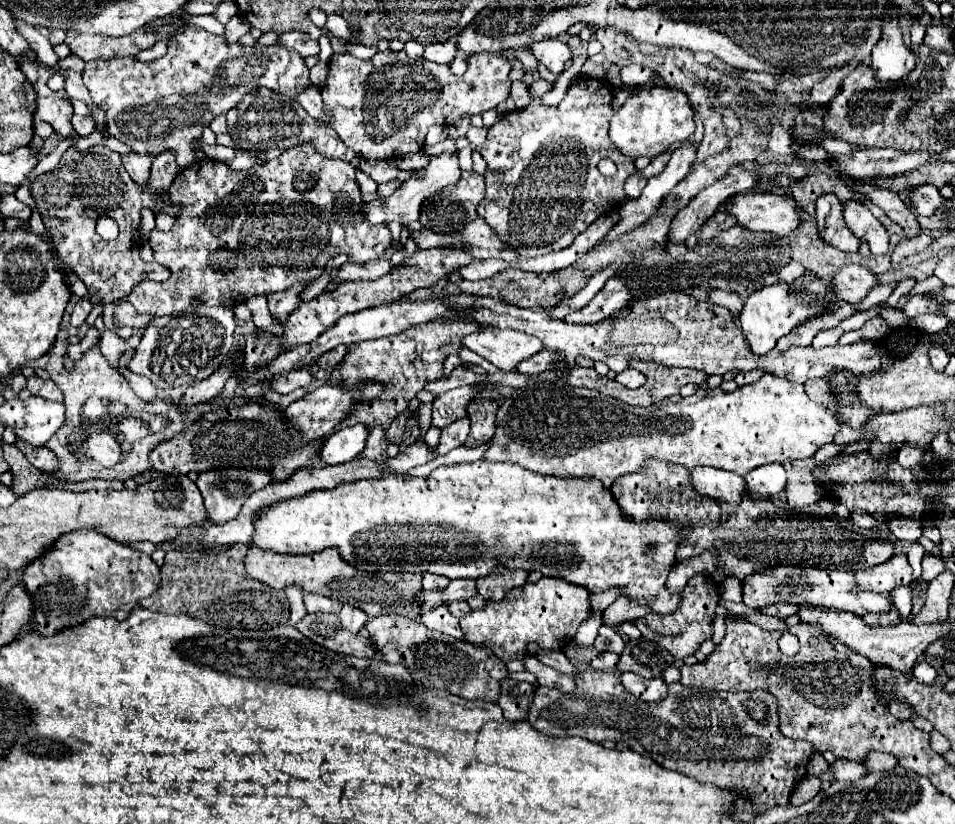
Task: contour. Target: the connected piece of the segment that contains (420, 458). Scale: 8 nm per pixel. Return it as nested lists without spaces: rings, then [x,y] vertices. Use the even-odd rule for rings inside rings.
[[[415,442],[411,446],[407,446],[397,458],[387,458],[385,464],[389,468],[389,474],[395,476],[395,474],[405,474],[409,468],[425,464],[431,458],[435,458],[435,456],[429,452],[429,446],[425,442]]]

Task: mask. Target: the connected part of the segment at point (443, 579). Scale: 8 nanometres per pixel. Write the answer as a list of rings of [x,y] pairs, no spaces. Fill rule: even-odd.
[[[423,574],[423,588],[435,590],[435,588],[445,588],[449,582],[447,576],[437,576],[437,574]]]

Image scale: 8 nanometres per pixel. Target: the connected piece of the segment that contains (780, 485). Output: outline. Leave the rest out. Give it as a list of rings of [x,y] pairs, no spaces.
[[[765,464],[765,466],[751,470],[745,476],[745,480],[747,480],[747,490],[751,494],[759,494],[759,496],[767,498],[767,496],[773,496],[773,494],[785,490],[787,472],[781,464]]]

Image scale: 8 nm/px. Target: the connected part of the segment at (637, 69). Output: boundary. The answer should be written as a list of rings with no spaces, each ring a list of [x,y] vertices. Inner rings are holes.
[[[625,66],[621,68],[621,88],[613,88],[613,92],[621,92],[623,88],[629,88],[629,86],[635,86],[635,84],[645,84],[649,78],[653,78],[655,72],[649,70],[649,68],[643,68],[643,66]]]

